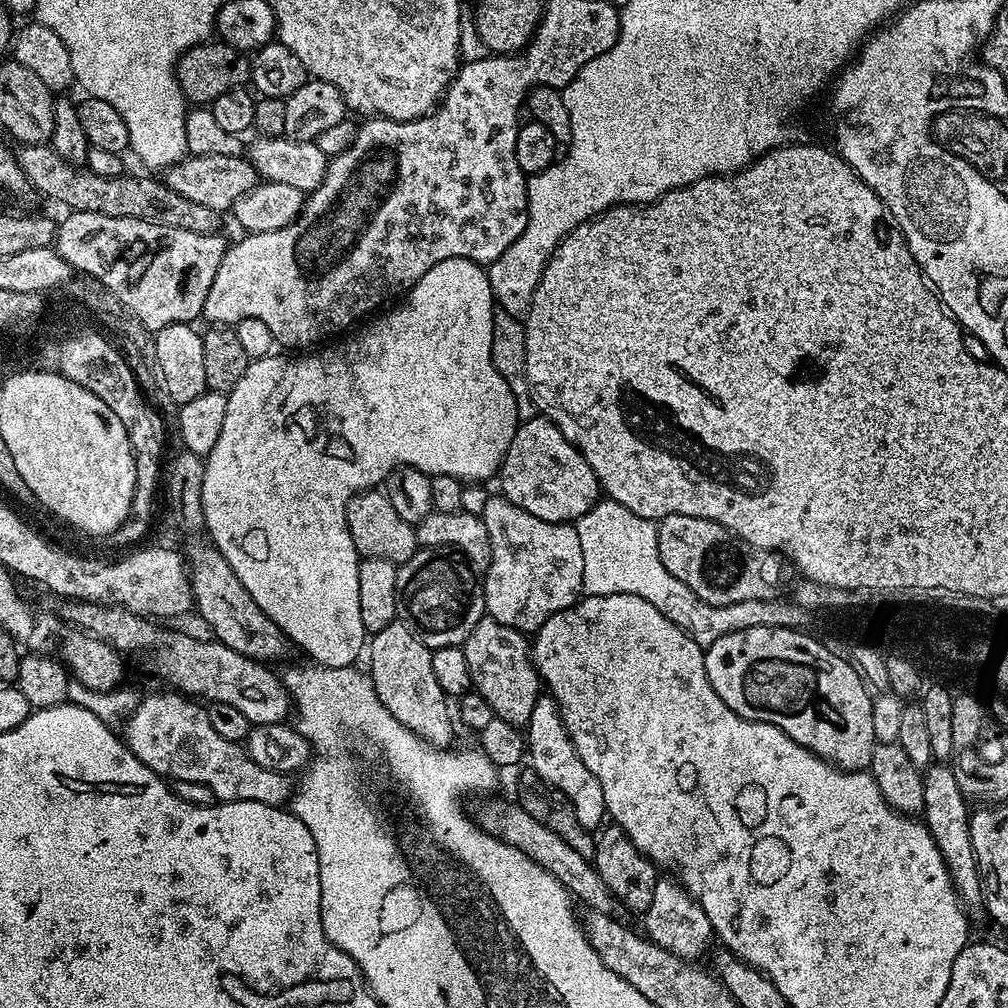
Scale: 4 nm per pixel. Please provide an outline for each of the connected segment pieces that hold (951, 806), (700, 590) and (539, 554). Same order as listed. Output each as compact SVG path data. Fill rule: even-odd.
M933 762L923 769L923 801L922 822L934 838L938 850L948 867L952 885L956 894L965 905L979 905L982 900L980 871L976 865L974 842L970 842L970 804L965 799L958 782L955 781L953 769L944 762Z
M670 514L656 524L658 538L658 554L662 558L662 566L678 578L678 582L686 582L702 602L710 602L714 606L730 606L734 602L747 600L763 600L780 584L784 576L785 561L780 558L772 564L772 569L764 573L765 553L754 545L747 544L730 530L726 530L718 522L710 522L706 518L694 518L686 514Z
M502 494L489 495L486 502L486 510L483 517L486 526L486 534L490 534L490 566L488 571L483 573L482 587L484 590L484 607L487 615L493 620L502 622L502 626L510 626L518 629L519 632L525 634L534 634L546 622L546 618L550 618L554 614L558 614L562 610L566 610L582 596L582 542L578 542L578 534L572 524L555 524L554 522L542 522L542 518L534 518L534 514L526 514L526 510L522 510L518 506L514 506L514 502L510 502Z

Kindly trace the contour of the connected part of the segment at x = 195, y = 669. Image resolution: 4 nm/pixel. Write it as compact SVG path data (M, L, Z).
M72 602L67 606L69 608L62 612L62 616L69 625L106 642L125 657L133 656L146 671L157 672L168 683L165 685L175 691L204 702L226 702L226 706L235 706L246 714L253 726L279 724L289 719L292 698L284 687L283 679L279 675L274 676L267 663L246 658L246 654L230 650L230 646L215 638L199 640L172 628L159 628L155 619L116 608L113 604Z

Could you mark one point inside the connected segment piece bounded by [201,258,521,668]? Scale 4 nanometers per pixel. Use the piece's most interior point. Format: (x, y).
(418, 388)

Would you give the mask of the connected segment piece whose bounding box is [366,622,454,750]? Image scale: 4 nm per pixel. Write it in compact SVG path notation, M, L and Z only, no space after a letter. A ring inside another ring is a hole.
M397 622L395 624L391 624L390 626L386 626L386 630L378 630L371 637L370 643L366 648L366 660L368 656L368 668L366 667L366 672L367 675L372 677L372 685L378 694L378 702L382 702L382 706L386 706L386 710L390 710L390 714L394 714L394 718L398 718L398 722L402 722L402 726L406 726L406 730L410 730L418 738L422 738L425 742L427 742L427 744L432 745L433 748L437 750L444 750L451 745L448 743L452 740L452 720L454 724L454 716L450 711L449 697L444 695L442 686L438 686L438 682L434 678L434 662L432 661L432 653L433 649L426 647L426 645L421 642L421 640L416 637L413 632L406 627L406 625Z

